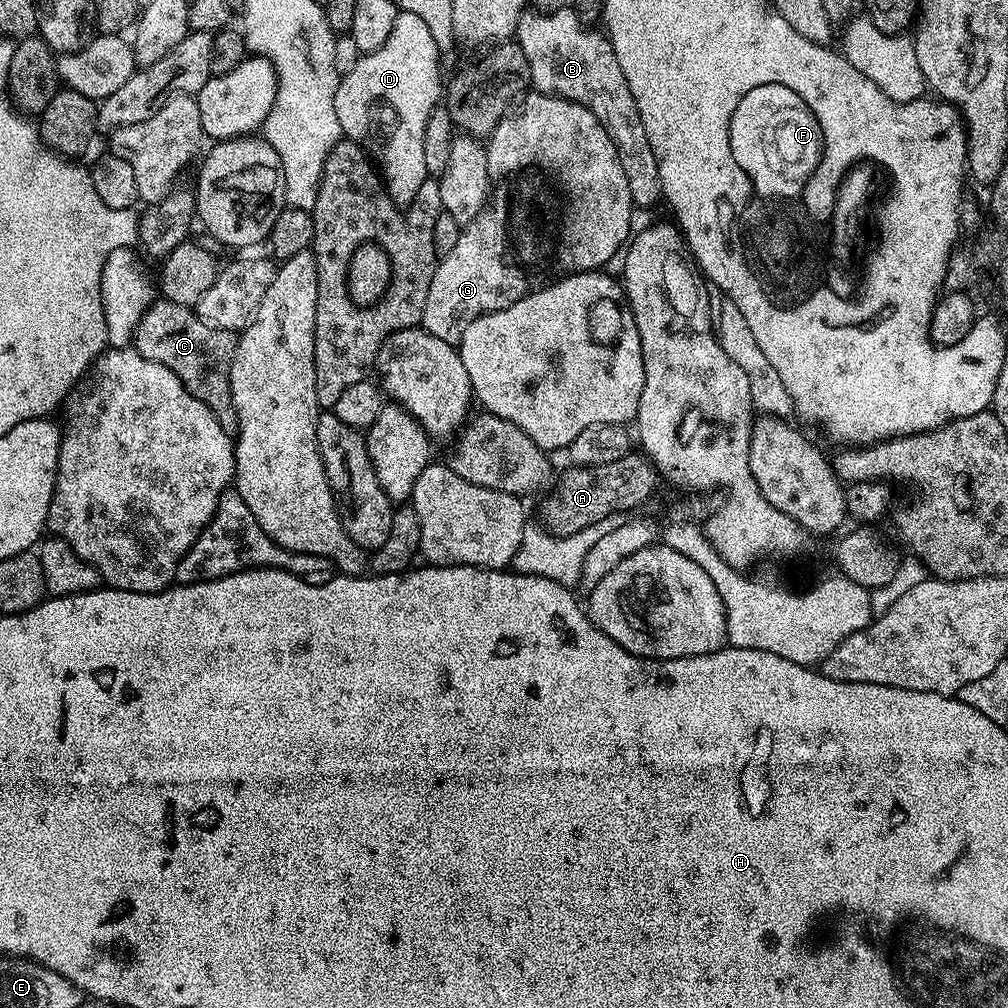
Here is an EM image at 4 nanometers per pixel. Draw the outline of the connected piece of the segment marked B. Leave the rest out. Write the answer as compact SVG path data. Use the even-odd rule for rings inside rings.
M575 7L557 8L555 10L539 10L540 12L530 12L524 10L520 15L520 21L516 23L514 33L515 43L519 44L522 54L526 54L526 62L528 63L527 75L532 76L531 87L538 92L545 92L547 96L557 96L558 98L566 98L570 102L578 102L582 106L586 106L586 110L590 110L602 122L602 126L606 126L606 130L610 134L610 138L614 142L614 146L618 150L618 158L622 162L622 171L626 173L626 182L630 182L630 194L632 195L632 203L637 209L648 208L651 204L660 204L662 193L660 190L660 179L658 178L658 158L654 158L654 150L650 150L650 142L646 138L646 130L642 126L642 118L638 114L638 106L634 102L634 94L630 94L630 86L626 82L626 74L622 74L622 66L618 66L618 58L616 51L611 42L608 41L607 35L603 31L591 32L590 29L584 28L581 13Z

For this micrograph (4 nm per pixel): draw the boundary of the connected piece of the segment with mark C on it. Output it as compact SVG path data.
M156 298L152 301L149 308L142 314L134 335L134 347L136 351L142 354L142 358L153 360L170 370L174 370L174 374L178 374L182 386L186 386L186 390L190 390L190 394L194 394L194 398L198 398L215 414L222 430L226 430L229 434L235 434L240 430L240 419L236 417L230 386L228 385L228 371L232 365L232 355L236 349L236 342L237 337L233 333L222 328L206 326L202 322L202 318L198 318L189 305L170 302L163 298Z

